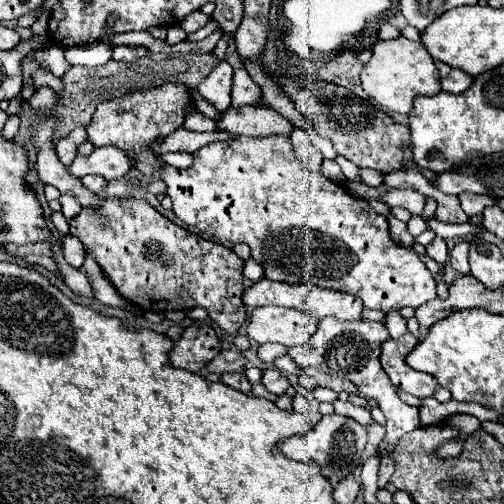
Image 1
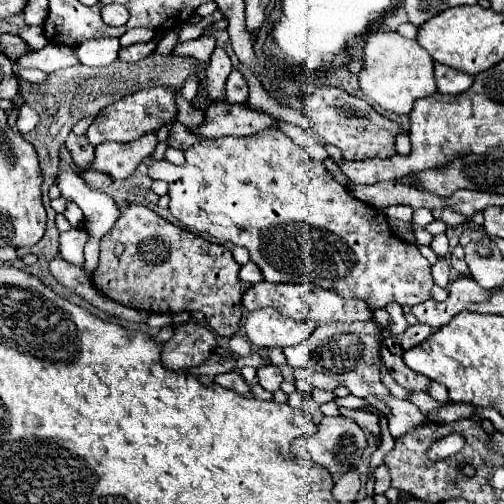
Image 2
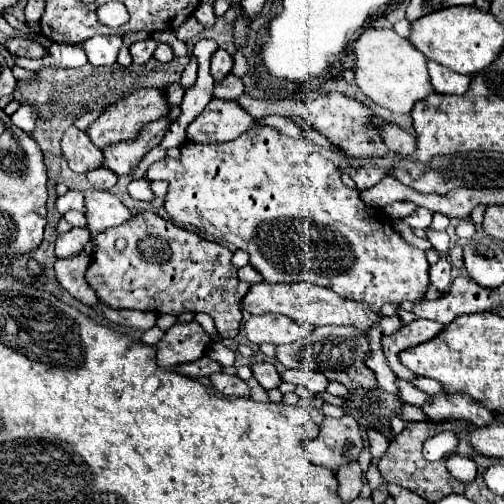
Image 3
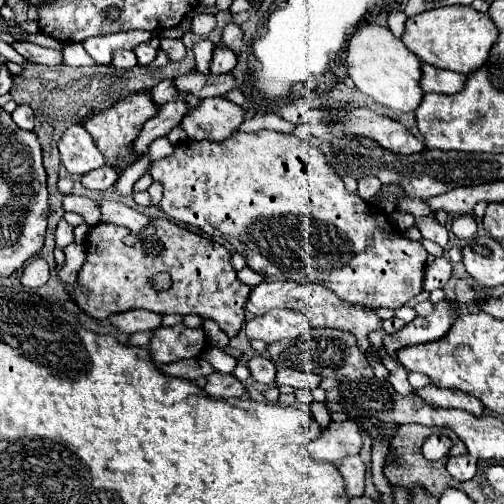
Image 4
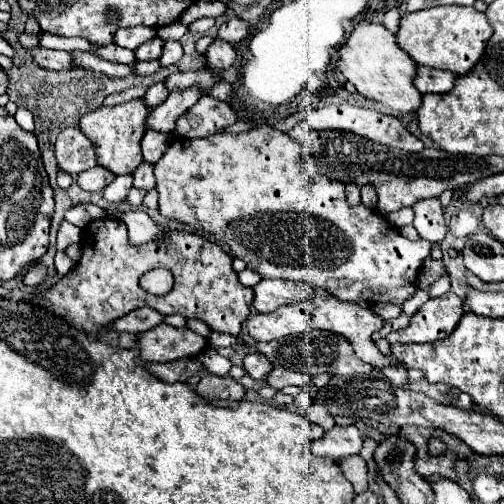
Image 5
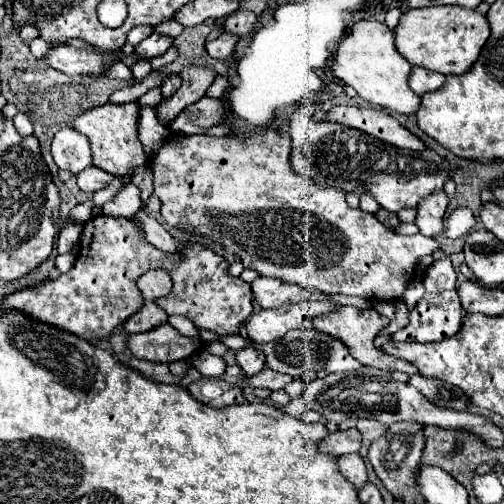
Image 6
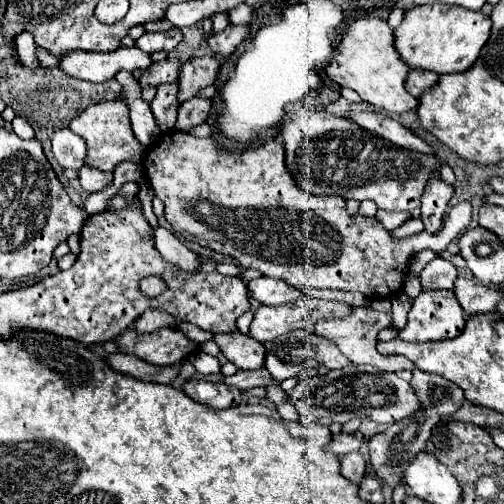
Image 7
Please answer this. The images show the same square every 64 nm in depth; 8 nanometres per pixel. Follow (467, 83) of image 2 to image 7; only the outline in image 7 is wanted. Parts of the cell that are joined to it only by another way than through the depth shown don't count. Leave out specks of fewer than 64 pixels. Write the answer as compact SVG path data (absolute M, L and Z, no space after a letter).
M410 70L408 78L406 78L406 90L412 96L420 98L424 88L430 88L432 84L436 84L436 80L438 80L436 72L430 72L430 70Z

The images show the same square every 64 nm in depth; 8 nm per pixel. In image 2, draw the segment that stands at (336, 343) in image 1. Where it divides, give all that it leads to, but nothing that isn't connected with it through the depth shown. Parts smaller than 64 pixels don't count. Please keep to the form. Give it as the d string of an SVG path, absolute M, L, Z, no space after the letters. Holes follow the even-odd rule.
M372 320L368 322L352 322L352 324L322 324L314 328L314 332L308 336L298 346L288 346L284 348L286 364L292 368L312 368L316 372L322 372L340 384L344 384L350 394L368 398L368 402L388 418L388 430L392 438L398 438L406 434L410 428L416 424L424 424L426 416L408 400L398 400L394 398L386 386L380 382L380 372L378 372L378 358L380 358L380 346L376 336L382 334L380 326ZM380 464L376 468L376 486L374 486L374 494L384 494L390 488L390 472L384 468L384 464Z

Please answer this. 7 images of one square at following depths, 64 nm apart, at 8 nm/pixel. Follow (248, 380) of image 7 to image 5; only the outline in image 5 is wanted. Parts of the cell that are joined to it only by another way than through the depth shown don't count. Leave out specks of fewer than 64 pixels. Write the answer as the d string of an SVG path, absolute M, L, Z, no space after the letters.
M274 368L266 374L264 382L276 390L282 390L284 386L290 386L290 384L296 384L300 388L306 388L308 384L308 376L306 374L300 374L300 372L288 372L284 368Z

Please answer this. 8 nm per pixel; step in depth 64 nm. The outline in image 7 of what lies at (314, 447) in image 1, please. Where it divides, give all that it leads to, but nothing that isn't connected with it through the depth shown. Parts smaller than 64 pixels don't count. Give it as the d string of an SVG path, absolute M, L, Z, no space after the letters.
M342 432L342 434L336 434L336 436L332 438L332 442L330 442L326 448L328 448L330 452L342 456L342 454L348 454L348 452L358 450L360 444L362 444L362 436L360 436L358 432L352 432L352 434Z

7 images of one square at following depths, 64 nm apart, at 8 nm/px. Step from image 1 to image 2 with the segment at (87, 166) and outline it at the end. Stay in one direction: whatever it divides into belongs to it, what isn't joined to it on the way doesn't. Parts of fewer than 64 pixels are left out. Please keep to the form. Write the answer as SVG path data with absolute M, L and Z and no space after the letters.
M156 130L148 132L142 138L128 142L128 144L104 142L104 144L96 146L96 158L90 164L90 168L108 172L114 180L128 178L138 168L138 164L154 152L154 148L158 144L156 134L158 134Z

